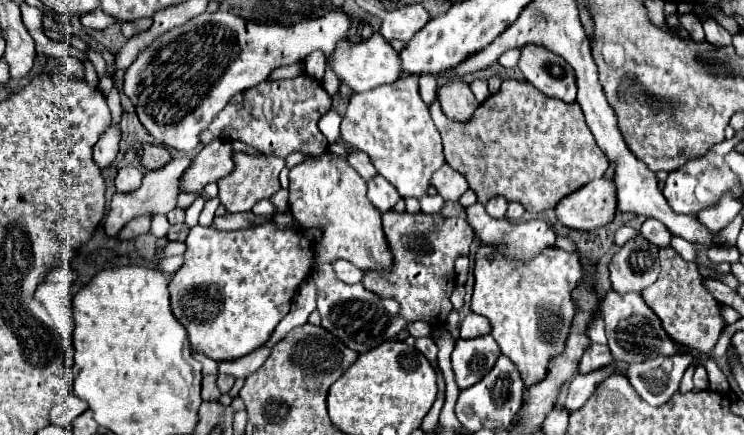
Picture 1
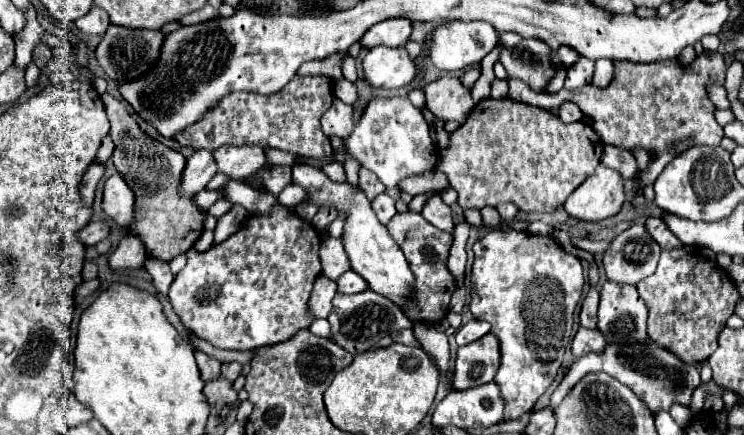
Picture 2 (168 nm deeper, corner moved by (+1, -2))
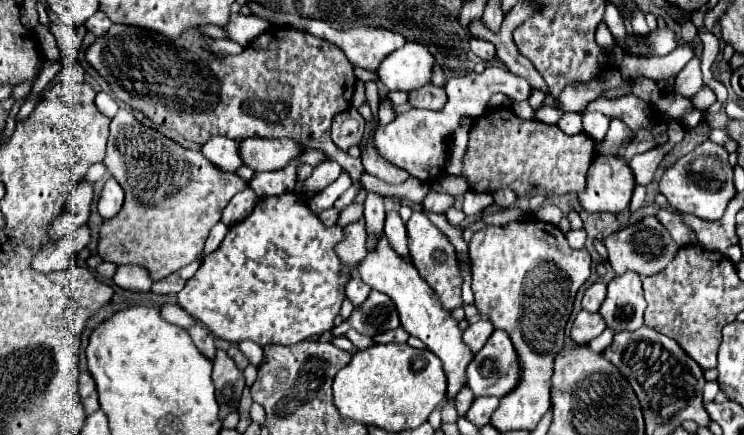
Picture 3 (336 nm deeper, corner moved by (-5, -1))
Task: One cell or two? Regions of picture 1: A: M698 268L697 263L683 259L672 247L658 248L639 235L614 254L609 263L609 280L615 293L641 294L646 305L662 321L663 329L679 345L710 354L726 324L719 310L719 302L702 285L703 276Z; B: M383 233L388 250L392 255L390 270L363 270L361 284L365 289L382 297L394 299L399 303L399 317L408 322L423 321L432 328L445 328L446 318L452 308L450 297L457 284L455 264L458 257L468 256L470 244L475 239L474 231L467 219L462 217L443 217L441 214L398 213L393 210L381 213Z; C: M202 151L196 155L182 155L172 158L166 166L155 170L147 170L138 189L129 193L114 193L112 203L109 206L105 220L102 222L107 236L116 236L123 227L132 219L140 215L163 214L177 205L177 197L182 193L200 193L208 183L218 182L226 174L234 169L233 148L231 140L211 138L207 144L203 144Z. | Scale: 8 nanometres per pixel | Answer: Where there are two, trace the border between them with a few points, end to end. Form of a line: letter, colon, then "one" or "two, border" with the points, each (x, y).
A: two, border (659, 248), (658, 261), (660, 270), (658, 276), (641, 294)
B: one
C: two, border (192, 155), (191, 161), (178, 178), (179, 192)

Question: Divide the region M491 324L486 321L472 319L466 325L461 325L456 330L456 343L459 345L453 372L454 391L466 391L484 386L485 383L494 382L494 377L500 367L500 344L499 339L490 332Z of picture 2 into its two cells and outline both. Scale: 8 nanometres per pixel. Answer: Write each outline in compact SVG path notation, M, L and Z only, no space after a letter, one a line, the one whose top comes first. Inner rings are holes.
M472 319L466 325L461 325L456 330L456 343L459 348L473 343L473 341L478 341L481 337L490 333L491 324L486 323L486 321L481 321L477 319Z
M487 333L478 341L459 348L456 357L452 390L472 390L492 383L500 367L499 339L493 333Z

